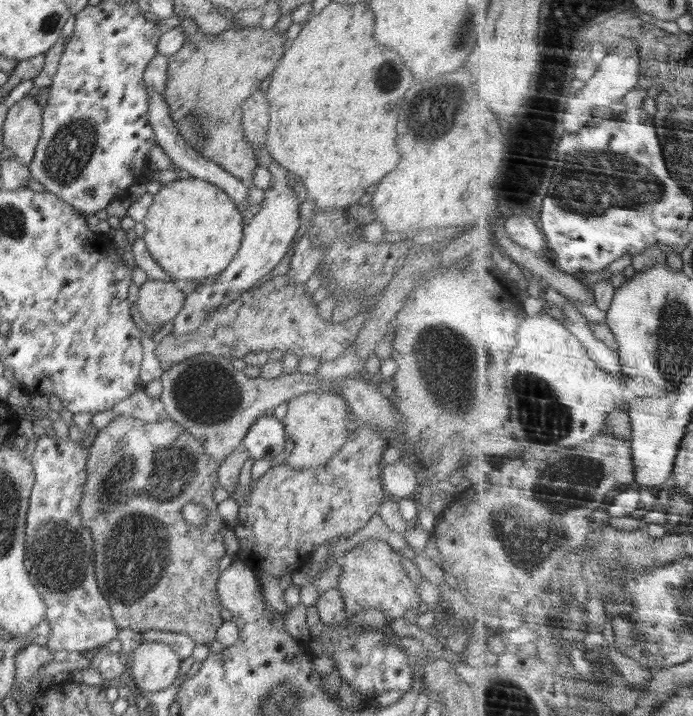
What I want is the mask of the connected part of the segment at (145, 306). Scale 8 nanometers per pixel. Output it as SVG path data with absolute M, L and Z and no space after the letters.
M146 279L138 290L136 308L145 322L158 328L180 314L185 296L179 283Z

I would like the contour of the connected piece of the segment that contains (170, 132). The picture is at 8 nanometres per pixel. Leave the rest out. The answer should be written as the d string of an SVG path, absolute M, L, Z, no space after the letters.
M148 90L148 122L152 125L152 128L155 132L156 144L162 147L162 150L165 150L165 153L168 155L168 158L172 160L172 163L176 167L190 173L193 178L198 178L215 184L218 188L221 188L233 201L237 208L242 212L243 208L248 204L248 184L240 182L236 176L232 176L230 172L226 172L214 164L210 160L207 160L206 157L203 157L195 148L192 148L191 145L187 142L186 138L179 132L178 126L170 118L170 112L165 104L163 96L156 94L154 90Z

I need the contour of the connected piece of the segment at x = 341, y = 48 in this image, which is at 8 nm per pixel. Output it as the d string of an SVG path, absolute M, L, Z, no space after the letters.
M334 2L330 3L322 9L322 11L314 15L302 27L300 34L296 39L289 43L283 52L280 66L275 68L272 74L272 80L268 86L268 104L270 104L270 128L267 128L267 141L265 148L270 153L273 161L278 162L282 168L290 170L290 174L296 180L301 180L307 194L310 198L314 199L315 208L318 209L344 209L358 203L362 195L365 194L364 190L372 184L378 184L390 170L394 170L394 166L400 160L400 154L396 150L396 120L398 120L398 112L400 112L400 102L404 98L404 92L412 86L412 74L410 70L404 66L402 58L398 58L398 54L386 46L382 46L380 42L374 40L375 30L375 14L369 7L368 2Z

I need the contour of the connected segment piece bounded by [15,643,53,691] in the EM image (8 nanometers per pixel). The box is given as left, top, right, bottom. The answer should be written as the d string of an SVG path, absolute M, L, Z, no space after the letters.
M32 643L20 650L15 660L16 683L20 690L25 691L29 686L29 679L36 676L37 670L53 661L53 652L47 646Z

